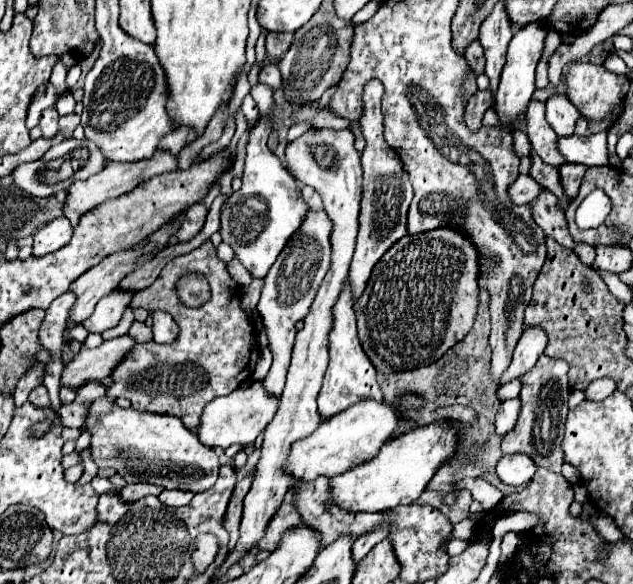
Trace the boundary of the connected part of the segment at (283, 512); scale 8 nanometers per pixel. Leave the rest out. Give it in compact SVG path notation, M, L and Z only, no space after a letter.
M294 487L288 489L288 493L286 493L286 497L282 501L282 507L274 515L274 519L270 521L264 539L258 543L258 549L260 551L274 551L278 547L278 543L282 541L282 535L302 523L300 513L294 507L294 495L296 495Z

